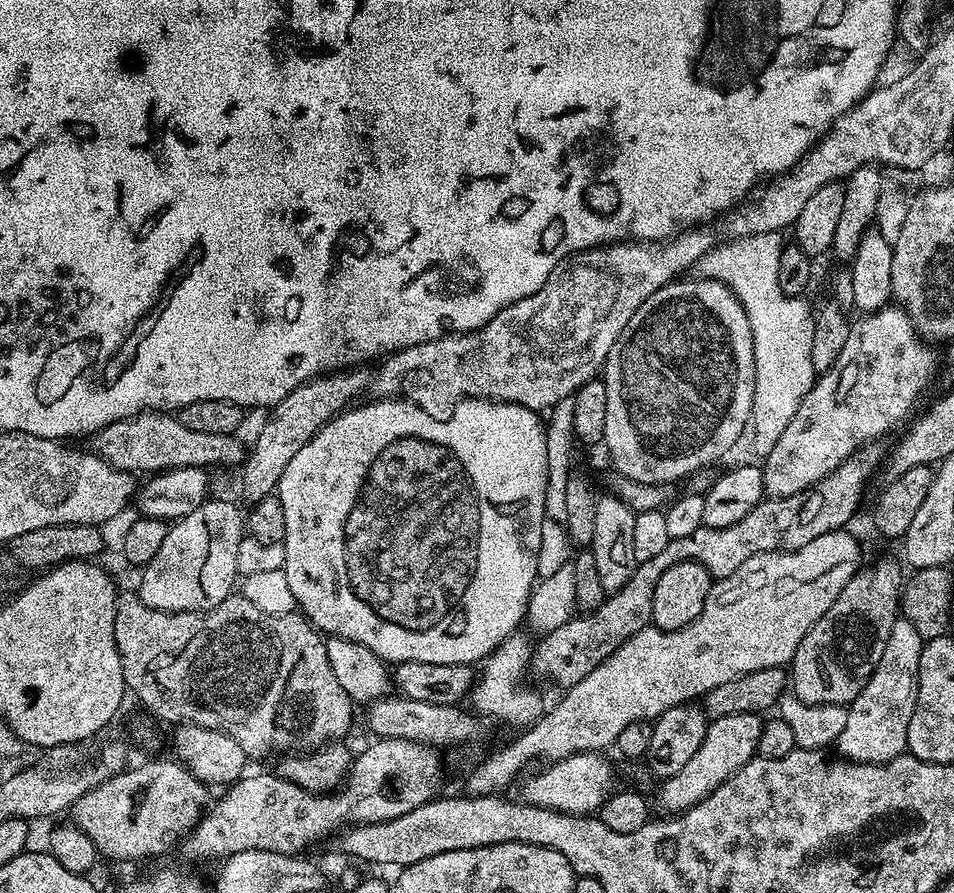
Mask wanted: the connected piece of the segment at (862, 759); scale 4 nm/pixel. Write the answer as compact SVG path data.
M898 618L894 622L886 650L870 682L866 682L862 694L847 705L846 727L838 741L838 752L843 759L853 764L888 764L895 756L905 755L910 714L916 709L918 662L925 643L910 621Z

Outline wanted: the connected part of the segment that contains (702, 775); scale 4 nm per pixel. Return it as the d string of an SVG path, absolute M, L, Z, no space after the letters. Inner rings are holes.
M755 712L730 714L712 720L706 730L706 738L702 738L702 746L678 774L667 777L660 788L660 808L664 814L679 814L690 810L698 802L702 802L722 782L726 782L742 766L746 766L757 755L756 747L760 737L762 720Z

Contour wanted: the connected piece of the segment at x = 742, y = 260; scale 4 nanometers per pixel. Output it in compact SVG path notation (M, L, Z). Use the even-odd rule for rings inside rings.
M779 232L744 236L717 243L690 272L697 280L717 280L738 298L750 322L754 342L754 402L750 421L750 436L757 457L763 458L774 450L774 442L782 438L790 418L798 414L798 406L818 379L812 361L814 346L814 312L800 296L788 296L778 286L778 258L782 258L785 237Z

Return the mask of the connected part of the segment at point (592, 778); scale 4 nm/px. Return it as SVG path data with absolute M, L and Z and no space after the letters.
M576 752L570 758L551 761L547 766L541 767L544 768L541 772L523 777L519 785L519 799L526 804L553 808L556 812L569 812L571 816L599 813L600 807L614 788L614 768L604 758L599 752Z

